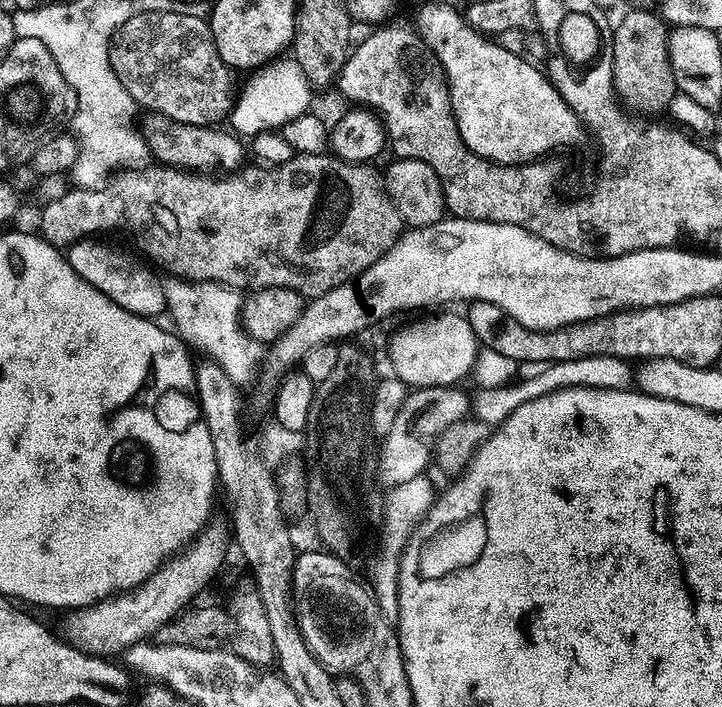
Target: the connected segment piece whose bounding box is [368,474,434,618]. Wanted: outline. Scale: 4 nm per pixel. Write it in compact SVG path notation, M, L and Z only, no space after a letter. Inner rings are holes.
M427 475L411 478L410 481L387 489L384 500L384 533L380 536L380 549L372 560L368 570L373 574L373 582L370 583L371 591L377 598L377 603L385 608L384 616L392 618L397 615L398 606L398 578L400 577L400 555L404 552L408 540L412 537L412 531L420 525L424 515L432 509L434 491L432 484L427 480Z

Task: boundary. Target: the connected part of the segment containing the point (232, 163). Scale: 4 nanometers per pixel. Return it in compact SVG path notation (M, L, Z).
M147 113L140 132L149 146L153 159L164 165L171 167L176 162L180 164L192 164L198 168L209 167L210 171L216 172L216 160L221 160L228 172L234 172L242 160L241 139L230 133L222 132L220 128L211 125L180 123L170 119L169 116L160 113Z

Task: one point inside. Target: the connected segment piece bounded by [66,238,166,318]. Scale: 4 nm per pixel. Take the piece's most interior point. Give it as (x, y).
(127, 281)

